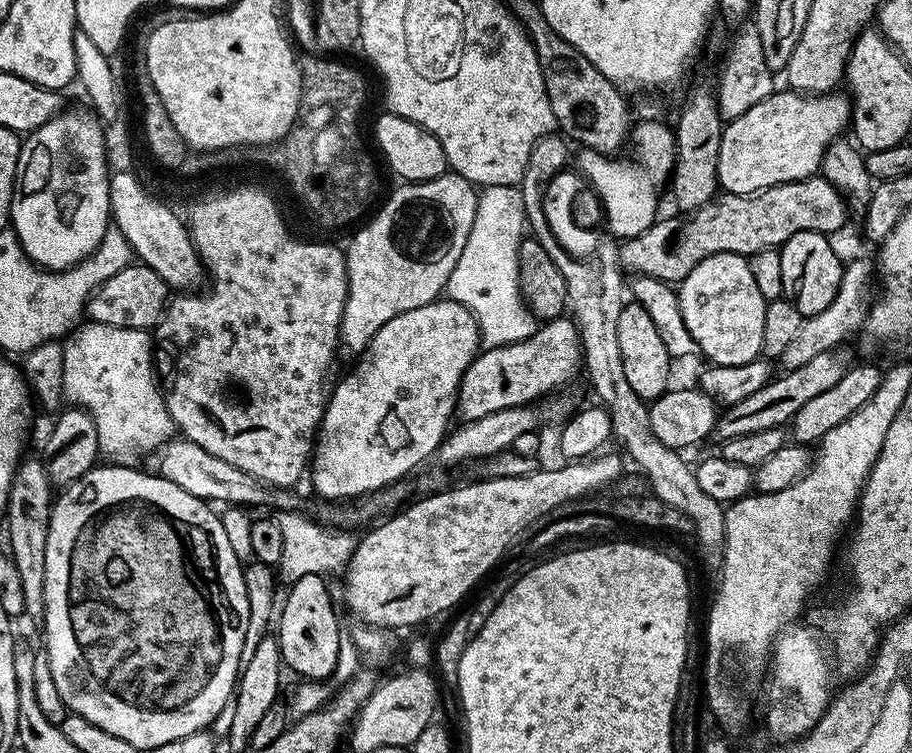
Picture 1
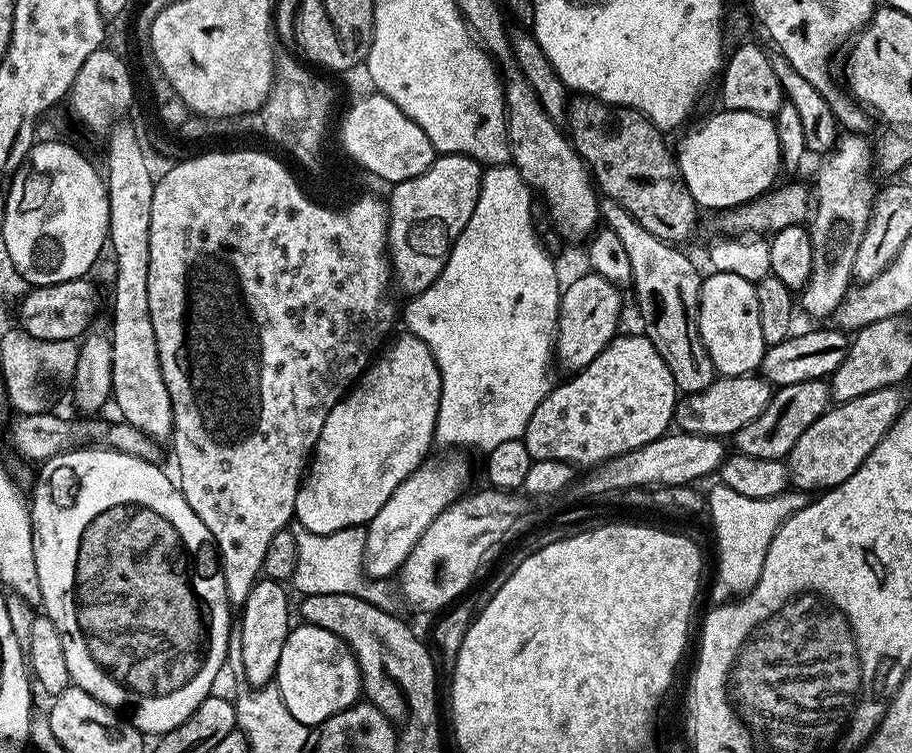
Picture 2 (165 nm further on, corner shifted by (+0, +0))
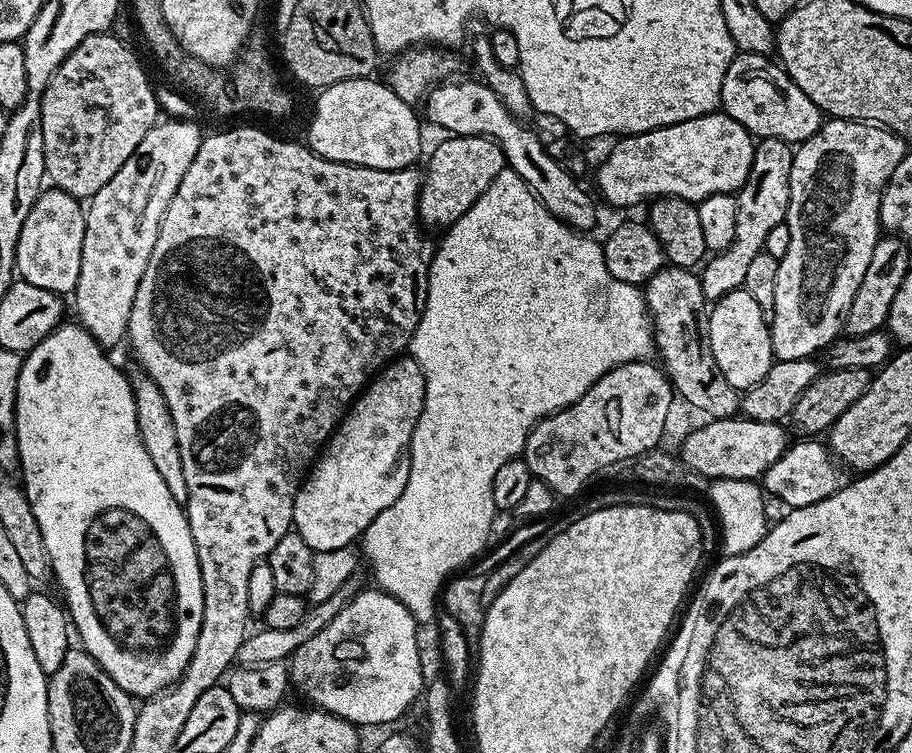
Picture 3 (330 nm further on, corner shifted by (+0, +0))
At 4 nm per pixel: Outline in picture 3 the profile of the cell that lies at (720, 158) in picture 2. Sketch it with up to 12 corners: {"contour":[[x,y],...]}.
{"contour":[[723,110],[621,136],[596,172],[616,208],[735,194],[753,136]]}

